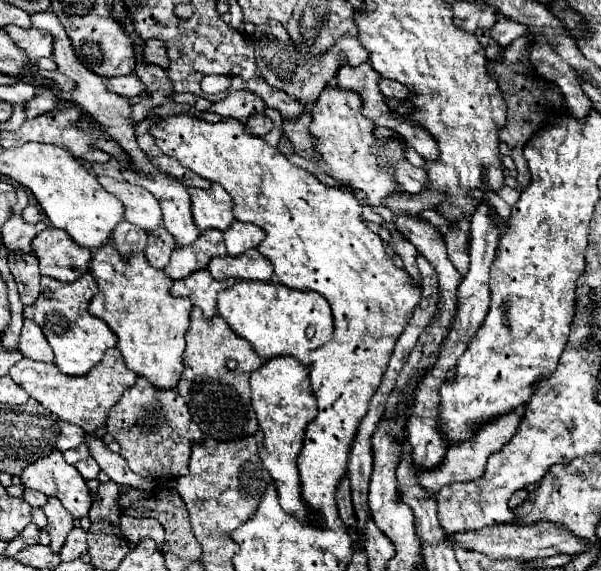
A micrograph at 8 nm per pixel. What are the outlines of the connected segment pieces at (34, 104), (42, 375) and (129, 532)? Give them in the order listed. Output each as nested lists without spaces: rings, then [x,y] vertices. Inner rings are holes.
[[[48,90],[34,96],[32,100],[26,102],[26,118],[36,118],[44,112],[50,112],[54,106],[58,106],[58,98],[62,96],[54,96],[54,92],[48,92]]]
[[[112,348],[104,354],[104,358],[84,376],[68,376],[62,374],[54,364],[22,358],[18,364],[10,368],[10,376],[16,384],[20,384],[30,398],[38,400],[46,410],[56,412],[62,420],[80,426],[86,434],[94,434],[98,428],[106,426],[110,408],[120,400],[122,392],[136,382],[136,374],[126,370],[122,354]]]
[[[122,514],[120,530],[128,542],[136,542],[136,544],[144,538],[152,538],[158,546],[162,546],[162,540],[164,540],[164,530],[160,522],[154,518],[130,518]]]

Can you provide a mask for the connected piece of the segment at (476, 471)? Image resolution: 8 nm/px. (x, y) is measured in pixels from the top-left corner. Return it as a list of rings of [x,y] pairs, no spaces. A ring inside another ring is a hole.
[[[522,406],[518,410],[502,416],[502,420],[494,420],[494,424],[488,424],[486,428],[482,428],[482,432],[478,432],[478,436],[474,436],[474,440],[468,440],[466,444],[454,444],[454,448],[448,448],[442,464],[438,468],[434,468],[434,472],[416,472],[420,486],[430,488],[432,492],[438,492],[438,488],[442,488],[442,486],[448,486],[454,482],[466,482],[466,480],[474,480],[474,478],[482,476],[488,456],[492,452],[496,452],[498,448],[502,448],[502,444],[506,440],[510,440],[510,436],[514,436],[514,430],[518,430],[518,412],[522,412]]]

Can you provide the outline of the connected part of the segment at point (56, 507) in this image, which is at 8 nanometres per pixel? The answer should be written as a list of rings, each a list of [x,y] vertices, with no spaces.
[[[48,498],[46,506],[44,506],[44,512],[46,512],[46,518],[48,518],[48,526],[46,526],[46,532],[50,534],[50,548],[58,554],[66,536],[70,534],[70,530],[74,528],[72,524],[72,514],[54,498]]]

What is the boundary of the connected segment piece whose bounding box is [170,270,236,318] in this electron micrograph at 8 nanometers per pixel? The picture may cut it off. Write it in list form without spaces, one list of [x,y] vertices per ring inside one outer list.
[[[208,270],[202,272],[194,272],[194,276],[188,276],[186,280],[176,280],[174,286],[170,288],[172,296],[180,296],[180,298],[188,298],[192,302],[192,306],[204,310],[206,318],[212,318],[216,312],[206,314],[206,310],[218,310],[216,302],[218,302],[218,292],[232,288],[236,284],[236,280],[214,280],[210,276]]]

